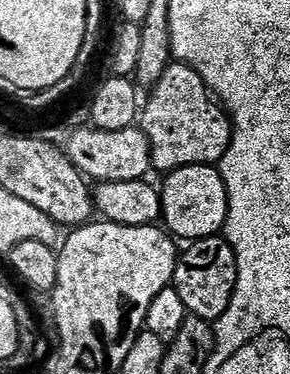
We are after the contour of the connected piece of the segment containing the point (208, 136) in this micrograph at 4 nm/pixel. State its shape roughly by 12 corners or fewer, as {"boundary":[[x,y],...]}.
{"boundary":[[171,63],[139,128],[152,168],[217,165],[233,122],[203,79]]}

